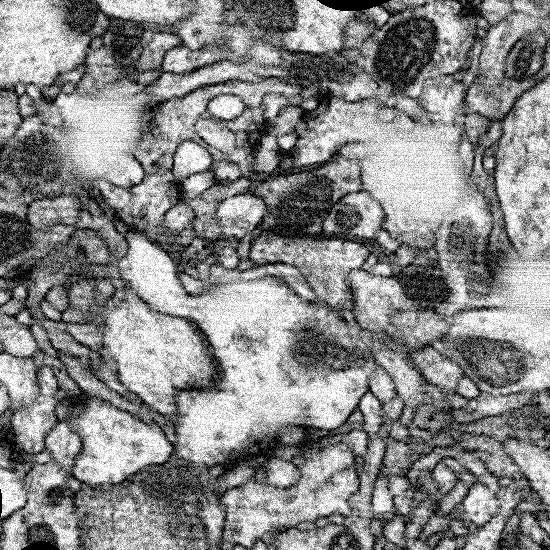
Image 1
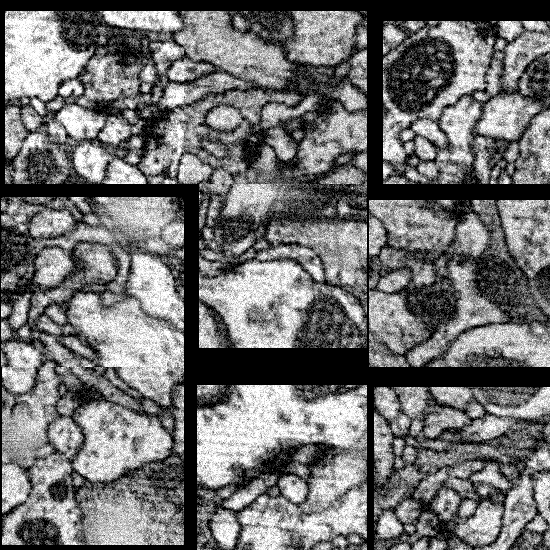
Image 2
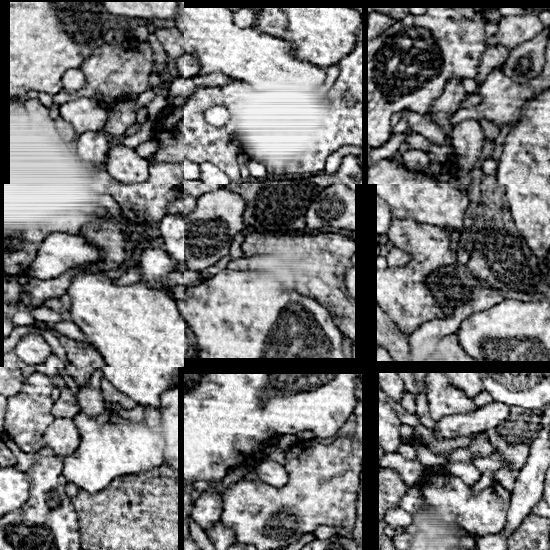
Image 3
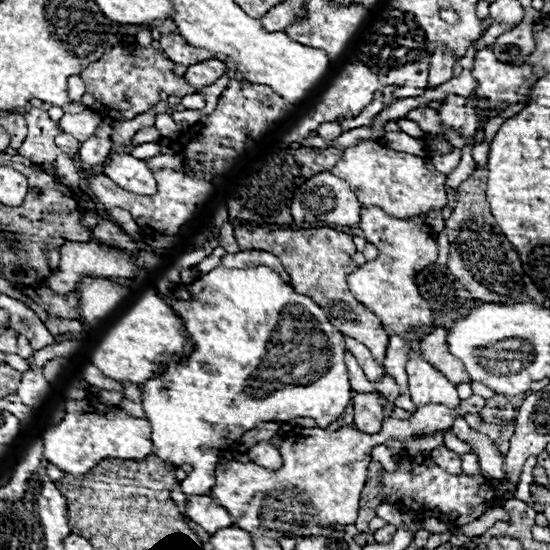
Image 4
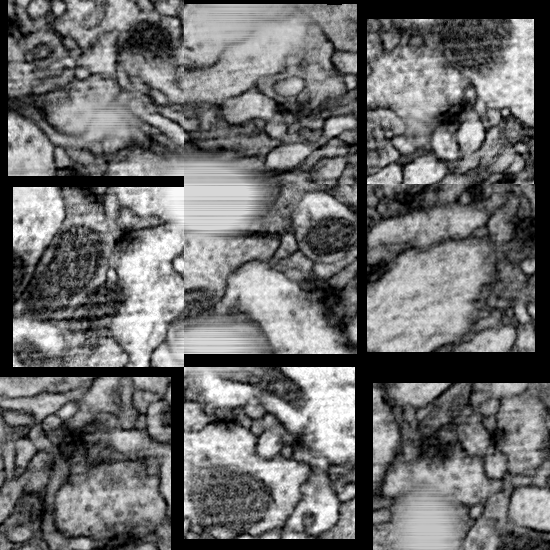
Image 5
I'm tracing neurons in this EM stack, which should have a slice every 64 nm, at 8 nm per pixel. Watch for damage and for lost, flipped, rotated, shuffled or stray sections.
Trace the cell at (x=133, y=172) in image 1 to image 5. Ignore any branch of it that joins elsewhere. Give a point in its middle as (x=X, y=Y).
(x=424, y=171)

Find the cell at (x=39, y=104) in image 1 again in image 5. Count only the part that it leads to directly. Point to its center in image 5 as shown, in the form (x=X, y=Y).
(x=471, y=161)

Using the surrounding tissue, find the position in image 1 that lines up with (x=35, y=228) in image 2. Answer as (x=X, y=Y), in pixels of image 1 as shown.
(x=34, y=215)

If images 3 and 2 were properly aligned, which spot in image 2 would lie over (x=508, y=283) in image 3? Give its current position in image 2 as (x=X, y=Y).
(x=500, y=305)

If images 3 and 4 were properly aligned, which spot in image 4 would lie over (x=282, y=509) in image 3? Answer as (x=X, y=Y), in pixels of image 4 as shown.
(x=280, y=496)

